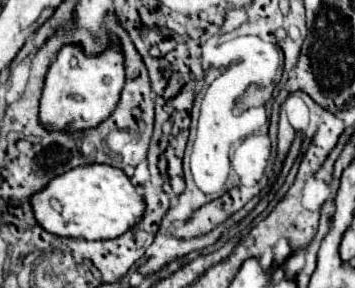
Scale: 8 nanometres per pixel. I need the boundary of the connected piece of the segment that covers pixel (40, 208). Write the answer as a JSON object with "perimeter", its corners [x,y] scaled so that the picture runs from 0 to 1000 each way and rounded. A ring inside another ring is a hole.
{"perimeter":[[[245,569],[217,576],[149,618],[121,667],[87,688],[104,771],[161,819],[206,819],[239,833],[313,833],[352,813],[408,743],[408,694],[369,639],[363,611],[318,576]]]}

